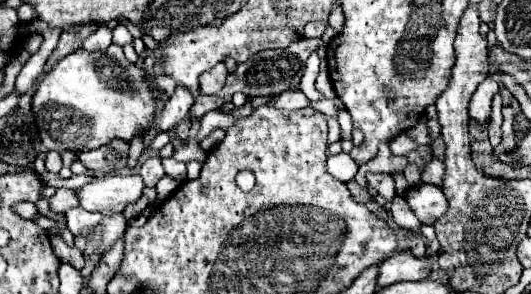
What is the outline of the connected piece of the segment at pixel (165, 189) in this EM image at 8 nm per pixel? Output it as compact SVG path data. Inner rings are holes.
M165 174L155 188L157 188L157 192L159 192L159 202L163 202L167 196L171 196L171 192L175 192L175 188L179 188L179 180Z

